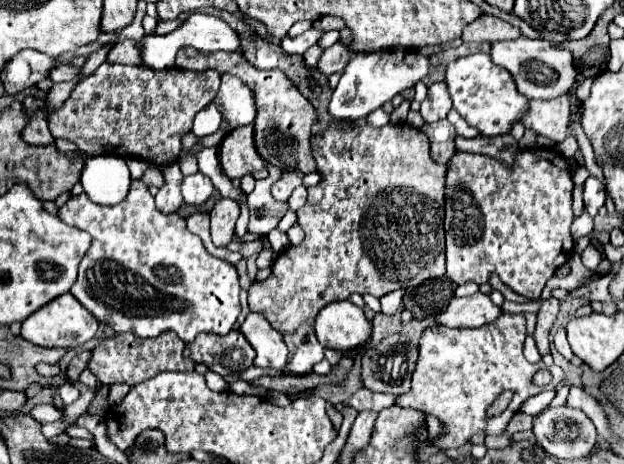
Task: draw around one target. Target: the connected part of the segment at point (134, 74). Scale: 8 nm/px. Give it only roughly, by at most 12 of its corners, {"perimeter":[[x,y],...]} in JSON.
{"perimeter":[[103,63],[53,137],[89,157],[179,159],[219,73]]}

